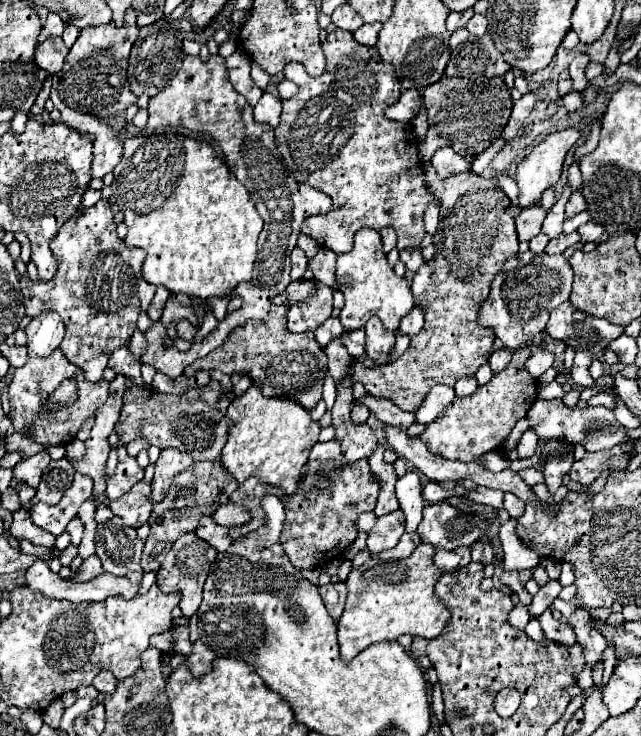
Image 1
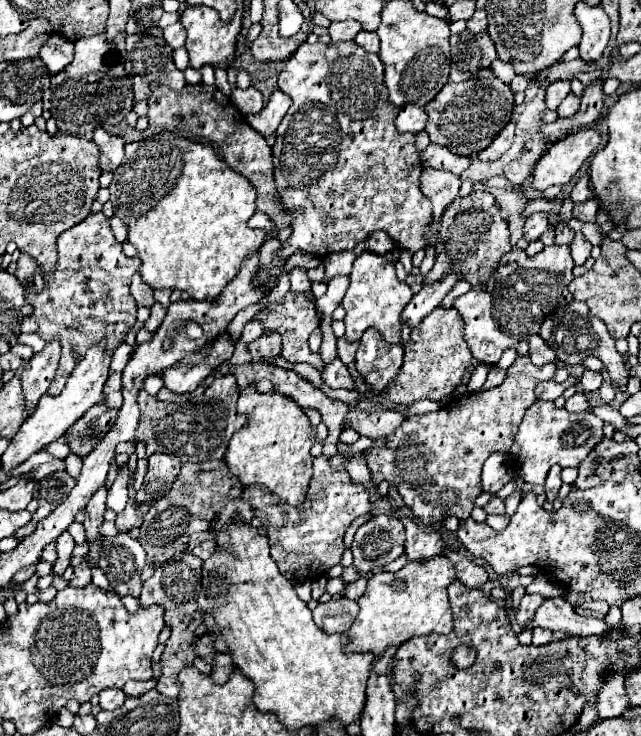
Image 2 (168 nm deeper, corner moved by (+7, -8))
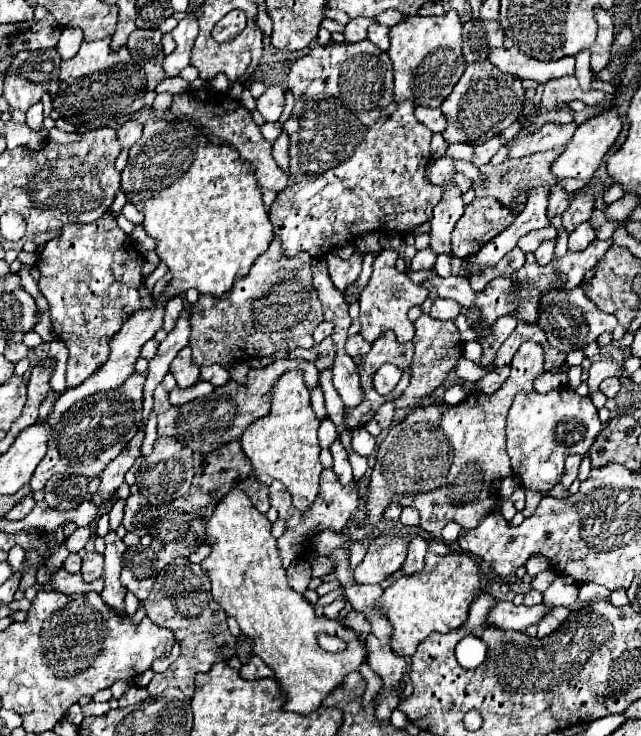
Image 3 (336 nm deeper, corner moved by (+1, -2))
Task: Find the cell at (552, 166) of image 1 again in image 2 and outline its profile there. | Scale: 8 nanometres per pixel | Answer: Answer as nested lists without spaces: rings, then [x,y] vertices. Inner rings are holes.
[[[592,128],[578,130],[560,138],[538,160],[532,176],[532,188],[546,190],[552,184],[568,184],[584,160],[598,148],[598,144],[600,134]]]

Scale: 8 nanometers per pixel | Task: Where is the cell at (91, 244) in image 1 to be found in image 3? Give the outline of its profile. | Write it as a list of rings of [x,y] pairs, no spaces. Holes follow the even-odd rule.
[[[106,212],[102,218],[90,224],[66,224],[62,230],[60,238],[54,238],[46,244],[46,248],[40,254],[38,260],[38,270],[42,274],[38,288],[46,296],[50,304],[50,316],[52,316],[52,328],[56,336],[68,346],[70,358],[68,358],[68,368],[66,368],[66,382],[68,388],[74,388],[82,384],[102,362],[106,362],[110,348],[108,342],[112,336],[120,330],[120,326],[130,318],[138,308],[140,308],[140,294],[138,288],[142,286],[142,258],[132,252],[130,256],[130,246],[128,246],[128,236],[118,228],[116,218]]]

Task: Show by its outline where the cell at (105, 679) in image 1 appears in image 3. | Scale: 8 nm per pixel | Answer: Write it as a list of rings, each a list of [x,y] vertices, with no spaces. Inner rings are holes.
[[[130,686],[130,688],[122,694],[122,698],[120,698],[118,702],[120,702],[120,706],[122,706],[122,708],[126,708],[126,706],[132,706],[132,704],[142,702],[142,700],[146,700],[146,698],[148,698],[148,692],[146,692],[144,688]]]

